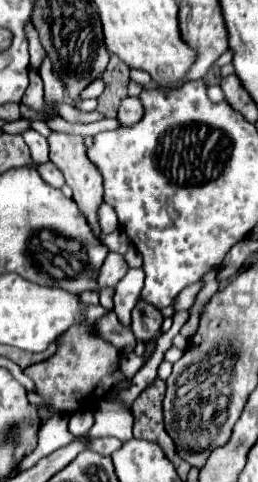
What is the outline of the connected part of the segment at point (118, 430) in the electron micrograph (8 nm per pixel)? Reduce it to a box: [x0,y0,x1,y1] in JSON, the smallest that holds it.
[86,400,134,440]

